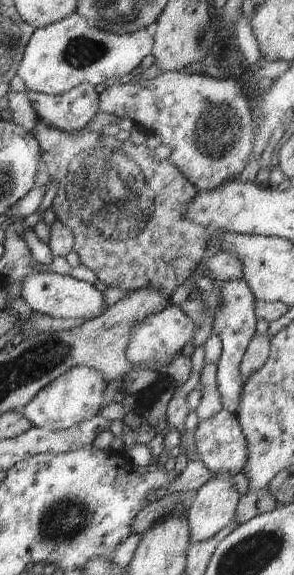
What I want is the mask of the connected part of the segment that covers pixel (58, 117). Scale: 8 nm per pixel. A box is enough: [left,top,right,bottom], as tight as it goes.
[26,82,99,131]

